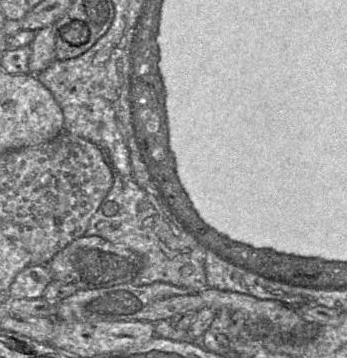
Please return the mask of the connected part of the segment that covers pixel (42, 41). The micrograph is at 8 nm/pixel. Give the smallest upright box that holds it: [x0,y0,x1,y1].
[29,25,56,74]

